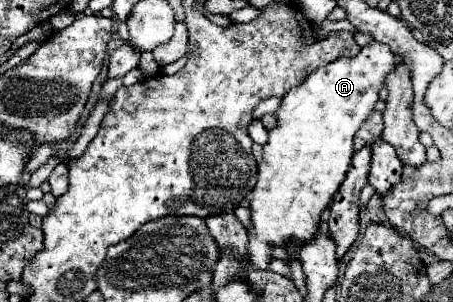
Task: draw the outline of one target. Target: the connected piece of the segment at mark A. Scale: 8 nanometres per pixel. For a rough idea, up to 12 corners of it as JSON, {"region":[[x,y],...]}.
{"region":[[395,55],[289,89],[251,191],[249,261],[305,245]]}

